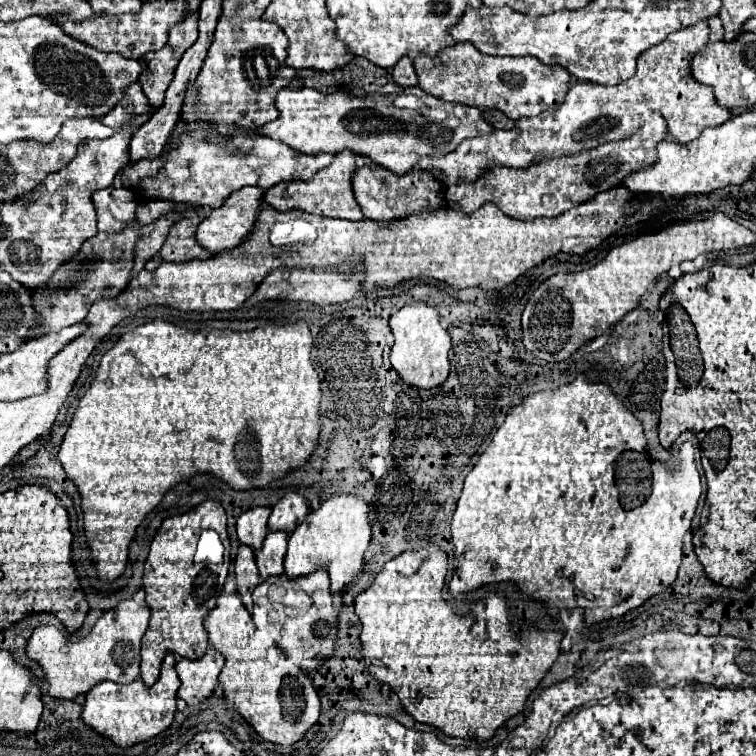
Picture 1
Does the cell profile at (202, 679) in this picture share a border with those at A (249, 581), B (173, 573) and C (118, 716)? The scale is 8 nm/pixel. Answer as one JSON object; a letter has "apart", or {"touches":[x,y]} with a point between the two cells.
{"A":"apart","B":{"touches":[194,659]},"C":{"touches":[178,677]}}

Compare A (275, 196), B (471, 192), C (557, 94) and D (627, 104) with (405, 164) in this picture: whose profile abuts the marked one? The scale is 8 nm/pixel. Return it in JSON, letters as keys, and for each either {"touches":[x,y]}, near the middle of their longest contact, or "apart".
{"A":{"touches":[350,150]},"B":"apart","C":{"touches":[466,104]},"D":{"touches":[454,149]}}

